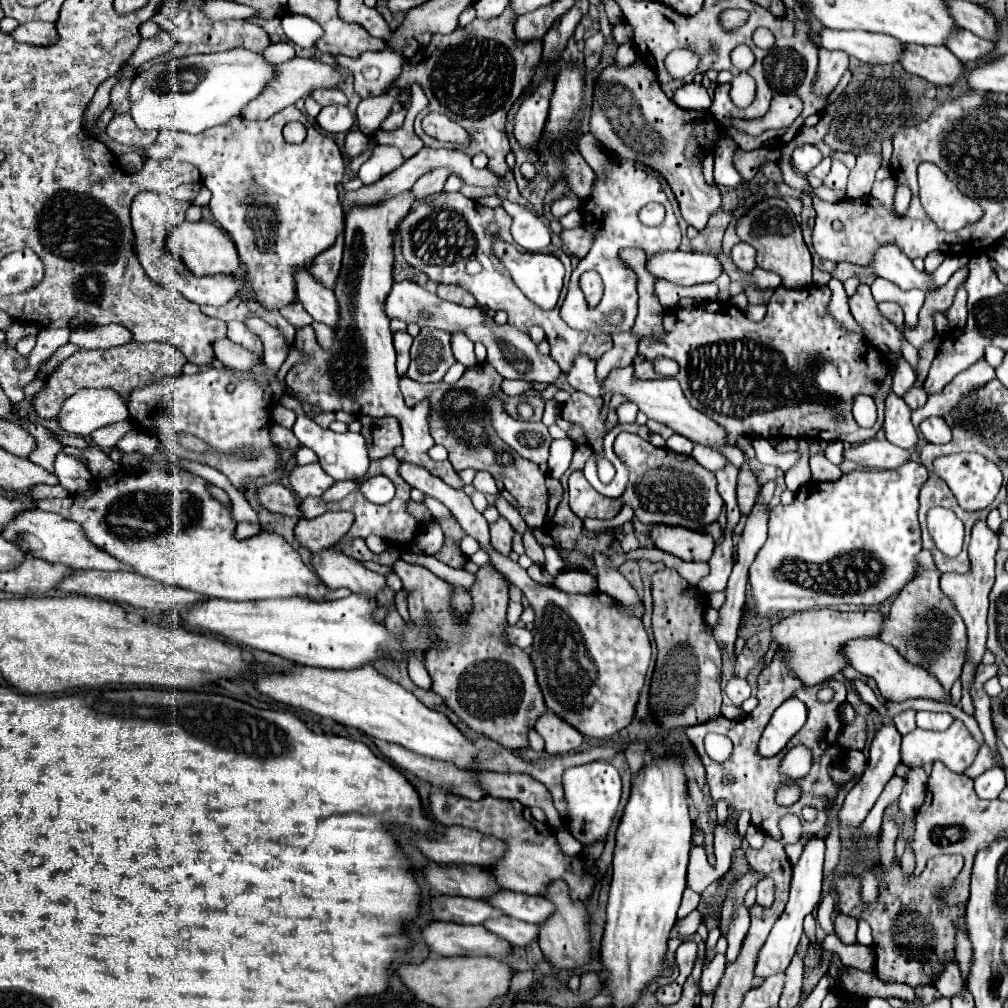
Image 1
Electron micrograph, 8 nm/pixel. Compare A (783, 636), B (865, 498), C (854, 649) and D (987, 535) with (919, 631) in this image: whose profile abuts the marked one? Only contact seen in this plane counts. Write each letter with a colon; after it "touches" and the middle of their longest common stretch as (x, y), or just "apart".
A: touches (882, 624)
B: touches (912, 577)
C: touches (914, 663)
D: touches (961, 619)

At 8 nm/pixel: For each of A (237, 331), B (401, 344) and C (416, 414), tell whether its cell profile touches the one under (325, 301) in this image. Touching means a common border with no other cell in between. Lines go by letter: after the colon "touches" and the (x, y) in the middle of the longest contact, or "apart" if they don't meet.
A: apart
B: apart
C: touches (338, 308)

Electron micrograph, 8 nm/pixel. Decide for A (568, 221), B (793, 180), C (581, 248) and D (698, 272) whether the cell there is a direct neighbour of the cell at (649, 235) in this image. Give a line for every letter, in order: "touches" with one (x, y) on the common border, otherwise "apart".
A: touches (577, 211)
B: apart
C: touches (591, 242)
D: touches (662, 251)

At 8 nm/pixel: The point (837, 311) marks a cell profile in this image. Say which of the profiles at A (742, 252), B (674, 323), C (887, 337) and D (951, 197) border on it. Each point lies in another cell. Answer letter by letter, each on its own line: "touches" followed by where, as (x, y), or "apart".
A: apart
B: touches (835, 318)
C: touches (853, 315)
D: apart

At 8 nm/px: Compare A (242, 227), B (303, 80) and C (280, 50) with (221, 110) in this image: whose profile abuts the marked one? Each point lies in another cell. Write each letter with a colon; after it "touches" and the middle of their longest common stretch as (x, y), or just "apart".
A: touches (214, 125)
B: touches (261, 92)
C: touches (268, 59)

